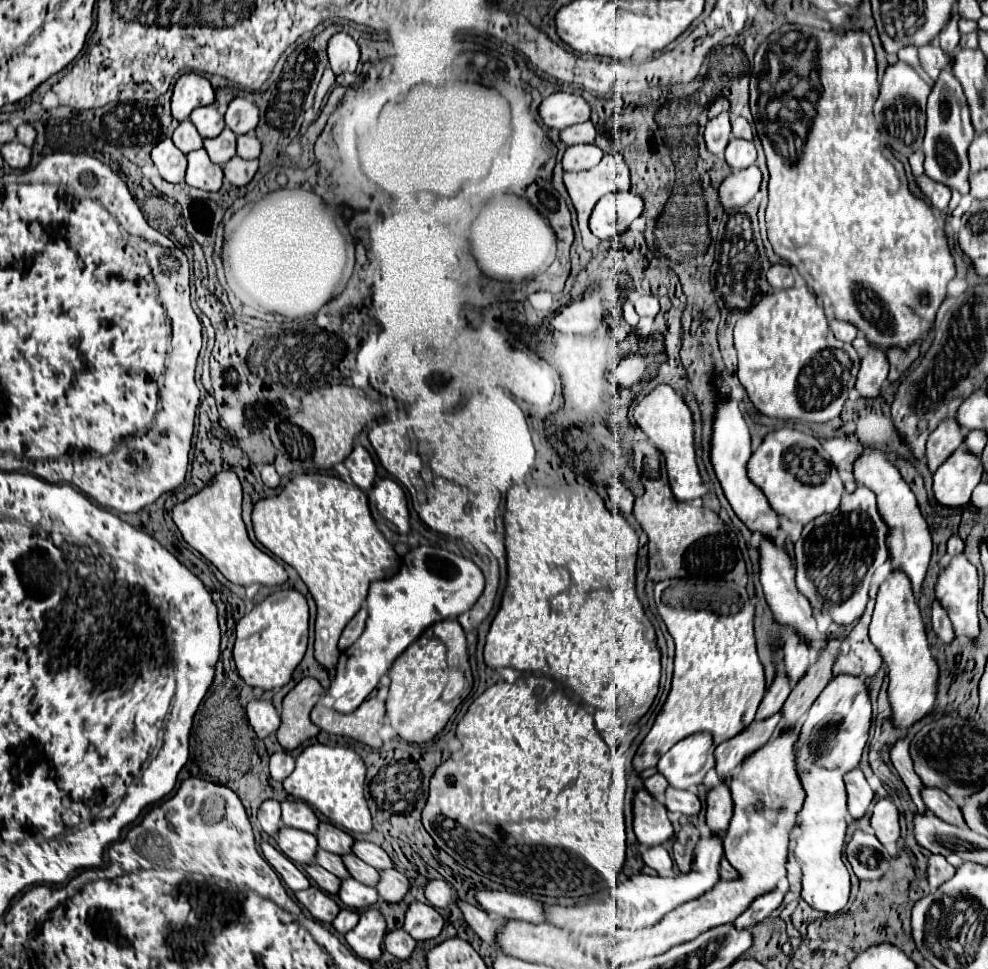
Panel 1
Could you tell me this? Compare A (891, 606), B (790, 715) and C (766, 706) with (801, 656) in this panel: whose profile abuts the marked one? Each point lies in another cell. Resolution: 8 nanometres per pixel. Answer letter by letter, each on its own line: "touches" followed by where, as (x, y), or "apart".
A: apart
B: touches (805, 672)
C: touches (786, 675)

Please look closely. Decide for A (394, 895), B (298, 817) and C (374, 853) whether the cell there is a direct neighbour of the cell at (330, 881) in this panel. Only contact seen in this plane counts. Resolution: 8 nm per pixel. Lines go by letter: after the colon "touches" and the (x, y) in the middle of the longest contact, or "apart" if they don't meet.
A: apart
B: apart
C: apart

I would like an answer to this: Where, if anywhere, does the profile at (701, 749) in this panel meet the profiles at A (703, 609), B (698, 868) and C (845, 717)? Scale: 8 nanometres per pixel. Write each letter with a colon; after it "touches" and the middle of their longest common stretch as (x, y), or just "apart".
A: touches (682, 739)
B: apart
C: apart

